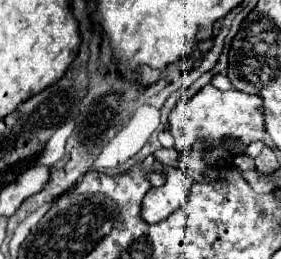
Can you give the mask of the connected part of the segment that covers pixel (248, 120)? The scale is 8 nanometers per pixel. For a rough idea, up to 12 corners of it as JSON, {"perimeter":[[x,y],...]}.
{"perimeter":[[207,84],[169,116],[175,148],[265,140],[259,96]]}

